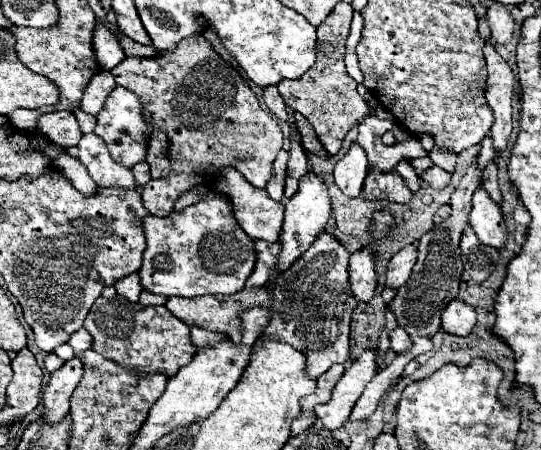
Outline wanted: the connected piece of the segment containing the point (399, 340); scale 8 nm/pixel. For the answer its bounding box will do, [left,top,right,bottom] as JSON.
[390,326,412,354]

